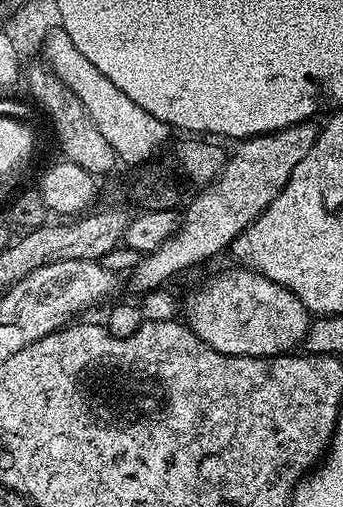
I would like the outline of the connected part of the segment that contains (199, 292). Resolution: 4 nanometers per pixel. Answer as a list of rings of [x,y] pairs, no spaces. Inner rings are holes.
[[[234,268],[201,282],[187,298],[182,298],[181,313],[187,328],[221,355],[282,357],[298,350],[309,324],[301,299],[265,275]]]

